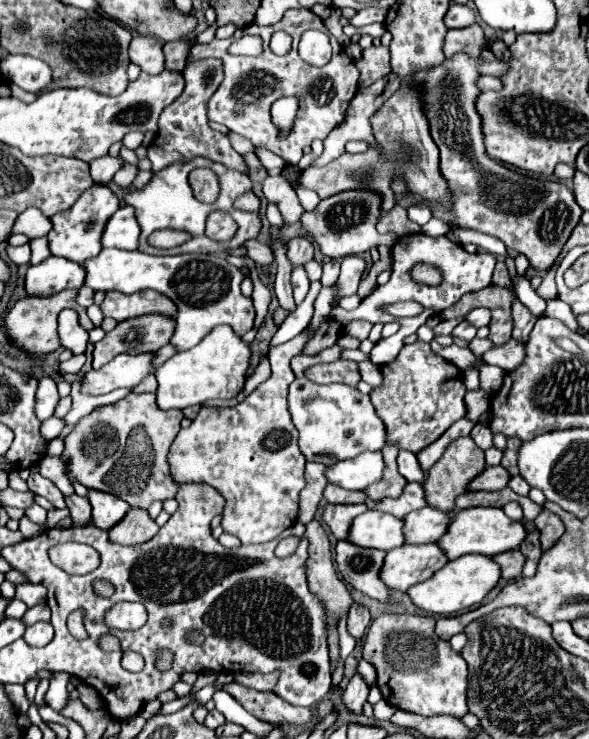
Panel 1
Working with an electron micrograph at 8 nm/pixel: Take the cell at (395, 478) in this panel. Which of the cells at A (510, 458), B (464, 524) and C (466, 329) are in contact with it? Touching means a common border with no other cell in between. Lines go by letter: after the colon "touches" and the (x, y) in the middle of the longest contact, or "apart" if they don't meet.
A: apart
B: apart
C: apart

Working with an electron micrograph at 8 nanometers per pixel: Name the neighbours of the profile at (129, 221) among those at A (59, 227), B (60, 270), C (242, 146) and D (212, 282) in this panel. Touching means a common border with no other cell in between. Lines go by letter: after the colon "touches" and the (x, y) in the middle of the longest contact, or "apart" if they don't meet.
A: touches (105, 225)
B: apart
C: apart
D: touches (120, 248)

